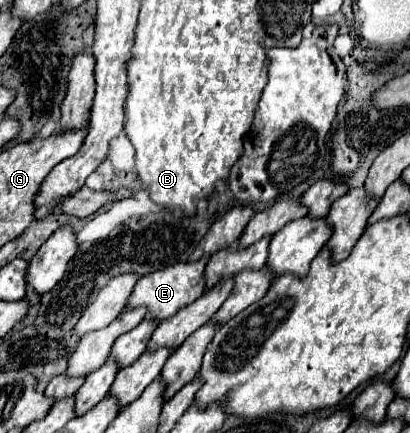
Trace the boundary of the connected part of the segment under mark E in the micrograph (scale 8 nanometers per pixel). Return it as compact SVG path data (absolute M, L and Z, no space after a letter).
M203 256L201 260L189 264L189 262L181 262L181 264L173 264L169 268L161 268L153 274L147 274L147 276L141 276L139 282L135 284L131 296L129 296L129 304L125 308L139 308L139 306L145 306L147 308L147 316L151 316L151 320L165 320L169 316L175 316L181 308L185 308L187 304L195 302L201 294L203 294L203 288L205 288L205 282L203 282L203 270L205 270L205 264L207 264L207 256Z

